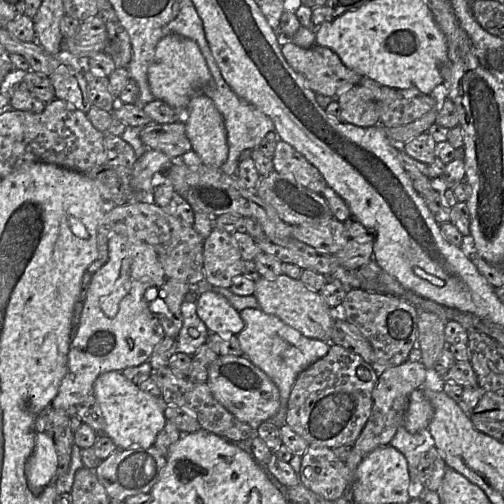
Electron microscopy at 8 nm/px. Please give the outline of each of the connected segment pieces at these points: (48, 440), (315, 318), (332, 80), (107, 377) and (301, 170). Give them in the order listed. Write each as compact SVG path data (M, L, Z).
M37 433L33 453L26 464L28 483L35 494L49 485L57 467L58 456L53 437L48 433Z
M283 273L273 279L259 278L254 295L265 313L277 316L308 338L330 342L337 311L324 302L319 292L308 288L300 279L293 279Z
M281 39L281 52L288 64L306 81L315 94L335 99L337 95L359 85L362 75L345 66L330 48L314 45L300 47L290 39Z
M108 371L97 377L93 384L93 393L98 402L105 429L119 449L152 447L158 433L166 424L165 404L161 397L142 391L128 380L121 371Z
M283 140L277 142L271 159L274 171L291 175L297 183L316 193L322 194L327 186L319 170Z

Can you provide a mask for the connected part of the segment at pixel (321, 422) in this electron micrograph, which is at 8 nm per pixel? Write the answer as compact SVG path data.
M331 344L328 353L303 370L292 387L285 418L291 427L309 445L334 449L350 444L353 446L363 430L372 410L372 392L377 383L379 370L365 362L358 354L341 346Z

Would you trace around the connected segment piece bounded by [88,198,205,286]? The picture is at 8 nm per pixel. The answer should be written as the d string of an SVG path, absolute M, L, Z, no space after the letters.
M150 198L107 208L98 227L98 257L89 266L89 273L95 273L107 262L109 257L108 242L116 234L134 237L151 245L168 279L175 279L191 286L196 286L200 281L205 280L203 263L204 239L193 227L183 225L176 217L168 214L160 206L152 202Z

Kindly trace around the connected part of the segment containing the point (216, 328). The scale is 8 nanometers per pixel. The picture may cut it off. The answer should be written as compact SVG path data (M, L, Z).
M204 291L196 299L196 311L209 333L238 335L244 328L240 313L221 294Z

